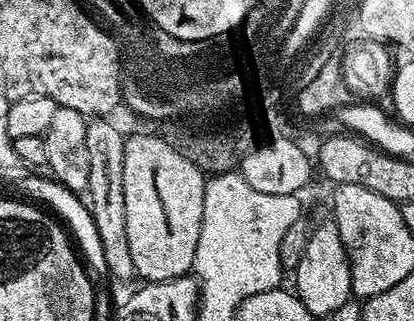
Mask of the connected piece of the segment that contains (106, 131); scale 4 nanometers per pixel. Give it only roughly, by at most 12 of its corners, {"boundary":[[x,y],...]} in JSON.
{"boundary":[[107,118],[87,124],[85,191],[108,273],[136,275],[125,230],[123,141]]}

